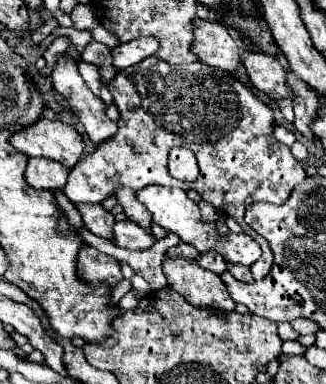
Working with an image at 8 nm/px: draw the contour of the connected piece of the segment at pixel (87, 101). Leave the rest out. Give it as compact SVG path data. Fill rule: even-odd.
M66 54L58 56L58 62L52 74L52 84L56 90L64 92L68 100L72 100L72 108L80 112L78 118L84 124L88 138L96 146L110 140L118 132L116 122L112 122L104 112L104 102L90 92L90 88L86 86L86 82L78 72L76 62L70 56Z

